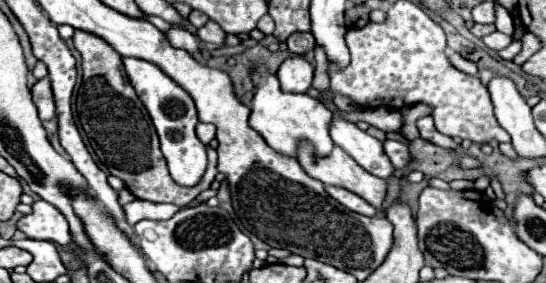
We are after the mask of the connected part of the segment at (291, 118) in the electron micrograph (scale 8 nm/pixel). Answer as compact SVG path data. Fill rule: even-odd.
M258 66L252 74L256 92L252 100L252 114L250 114L250 126L272 146L276 152L288 158L298 158L298 146L300 142L310 142L314 148L316 158L330 156L334 142L330 138L330 122L332 112L318 100L308 94L290 94L282 92L280 82L276 74L268 74L264 66Z

